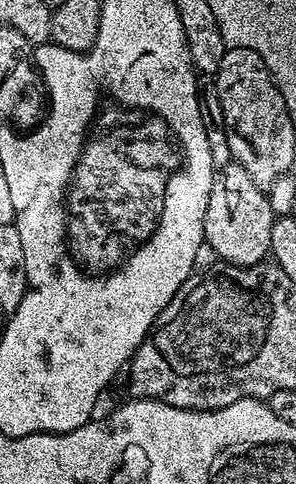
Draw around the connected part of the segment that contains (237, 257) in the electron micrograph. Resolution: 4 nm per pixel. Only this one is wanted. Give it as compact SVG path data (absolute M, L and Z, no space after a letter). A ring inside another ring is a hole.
M237 162L218 168L213 189L209 193L209 209L205 209L203 237L216 251L218 258L235 267L248 267L264 262L270 252L270 230L276 213L267 200L267 191L259 187L246 169Z

